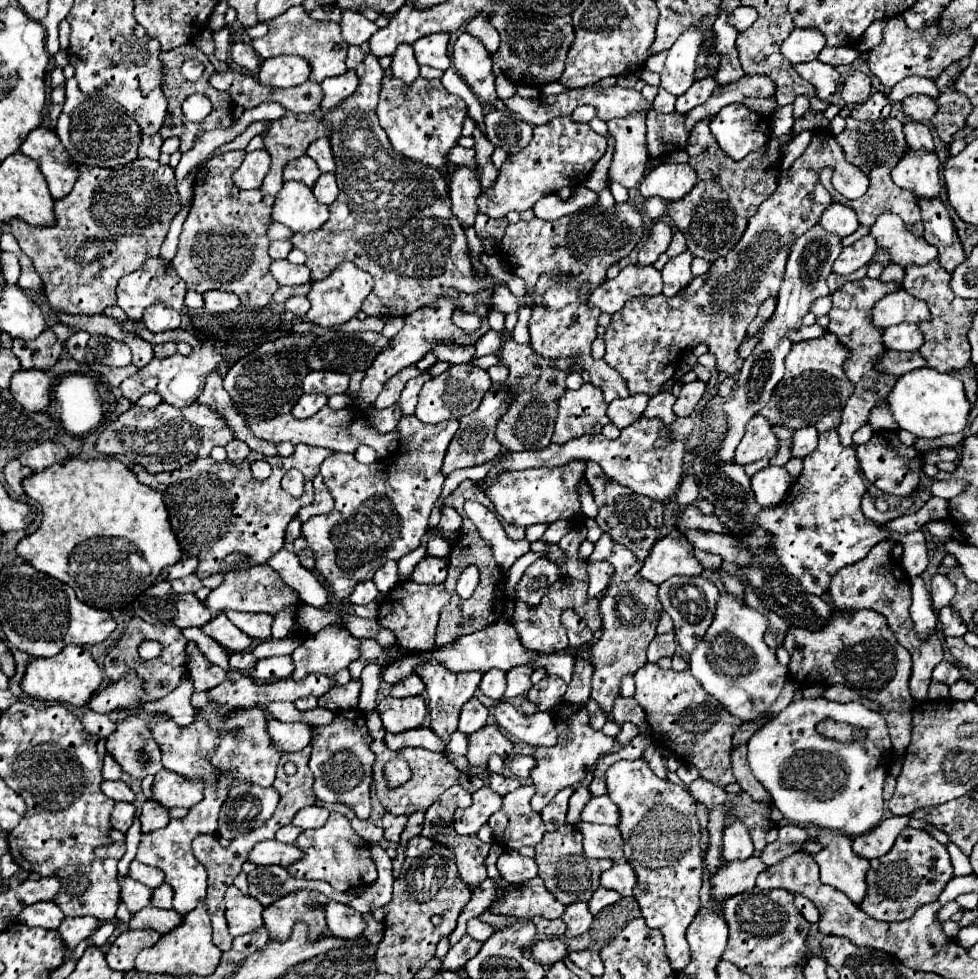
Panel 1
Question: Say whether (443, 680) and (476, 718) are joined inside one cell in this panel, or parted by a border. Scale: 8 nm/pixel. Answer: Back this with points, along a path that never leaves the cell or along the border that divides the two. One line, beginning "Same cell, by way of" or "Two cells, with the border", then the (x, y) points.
Two cells, with the border (458, 729), (459, 715), (462, 706), (465, 705), (466, 702), (469, 702), (470, 698), (473, 697)

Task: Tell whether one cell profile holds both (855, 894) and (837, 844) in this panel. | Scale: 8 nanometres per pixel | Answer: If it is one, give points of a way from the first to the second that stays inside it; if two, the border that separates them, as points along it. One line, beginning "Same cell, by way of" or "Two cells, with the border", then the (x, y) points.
Same cell, by way of (836, 868)

